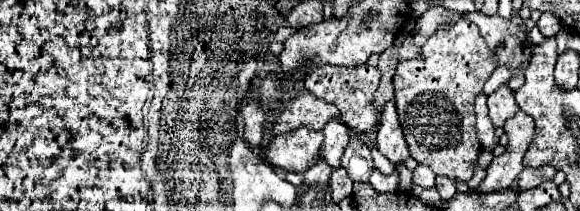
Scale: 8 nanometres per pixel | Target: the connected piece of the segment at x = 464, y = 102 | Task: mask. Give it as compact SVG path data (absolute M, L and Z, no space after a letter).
M465 18L439 26L435 34L427 40L427 44L421 48L421 54L417 58L397 64L397 72L393 76L397 114L409 152L419 164L427 164L435 174L449 176L455 182L467 182L473 176L473 166L477 164L481 152L481 142L475 130L473 102L477 94L483 92L483 84L495 68L497 62L493 62L493 52L485 46L485 40L481 38L477 26Z

